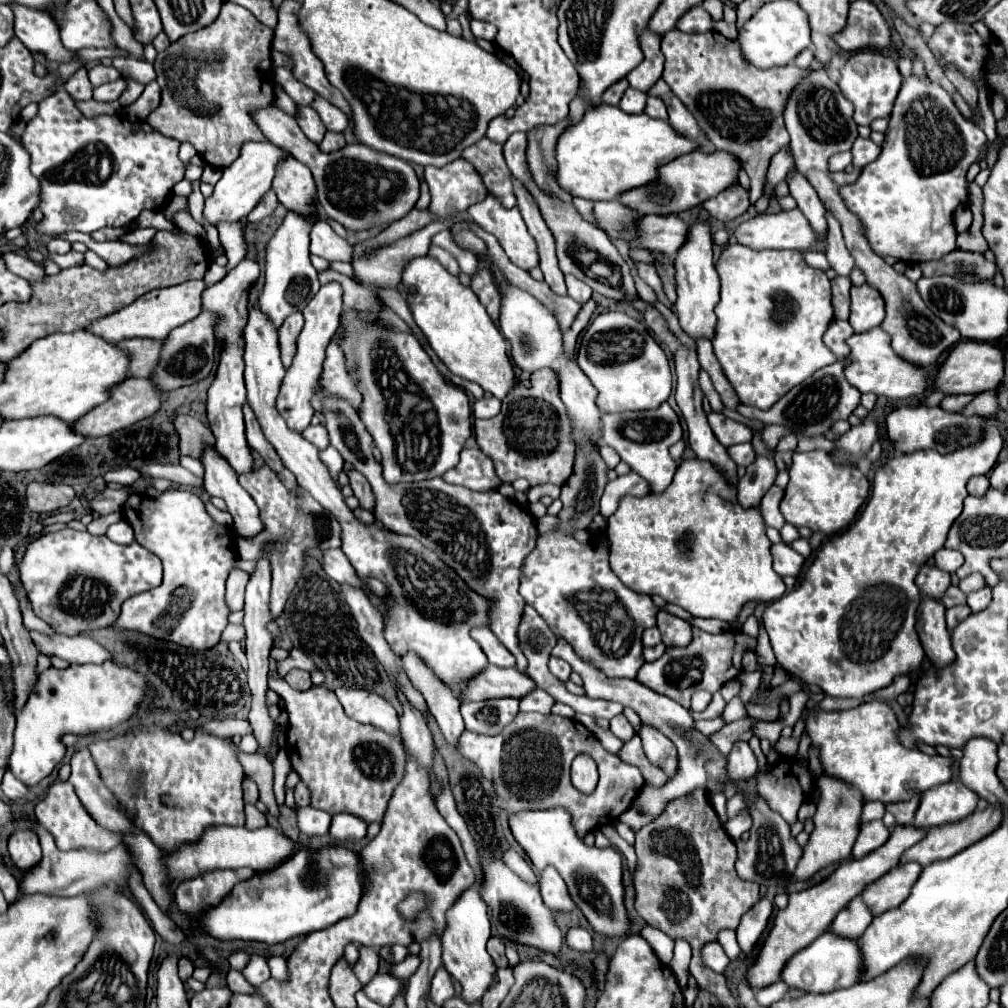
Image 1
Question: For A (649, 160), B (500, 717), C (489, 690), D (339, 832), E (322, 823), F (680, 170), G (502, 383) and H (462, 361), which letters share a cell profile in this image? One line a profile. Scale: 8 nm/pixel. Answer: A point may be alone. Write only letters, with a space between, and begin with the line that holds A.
A
B
C
D
E
F
G H

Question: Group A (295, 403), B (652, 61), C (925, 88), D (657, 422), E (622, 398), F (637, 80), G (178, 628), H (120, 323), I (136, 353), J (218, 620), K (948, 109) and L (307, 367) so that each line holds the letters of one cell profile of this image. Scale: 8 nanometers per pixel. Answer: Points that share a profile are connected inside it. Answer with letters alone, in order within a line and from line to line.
A L
B F
C K
D
E
G J
H
I

